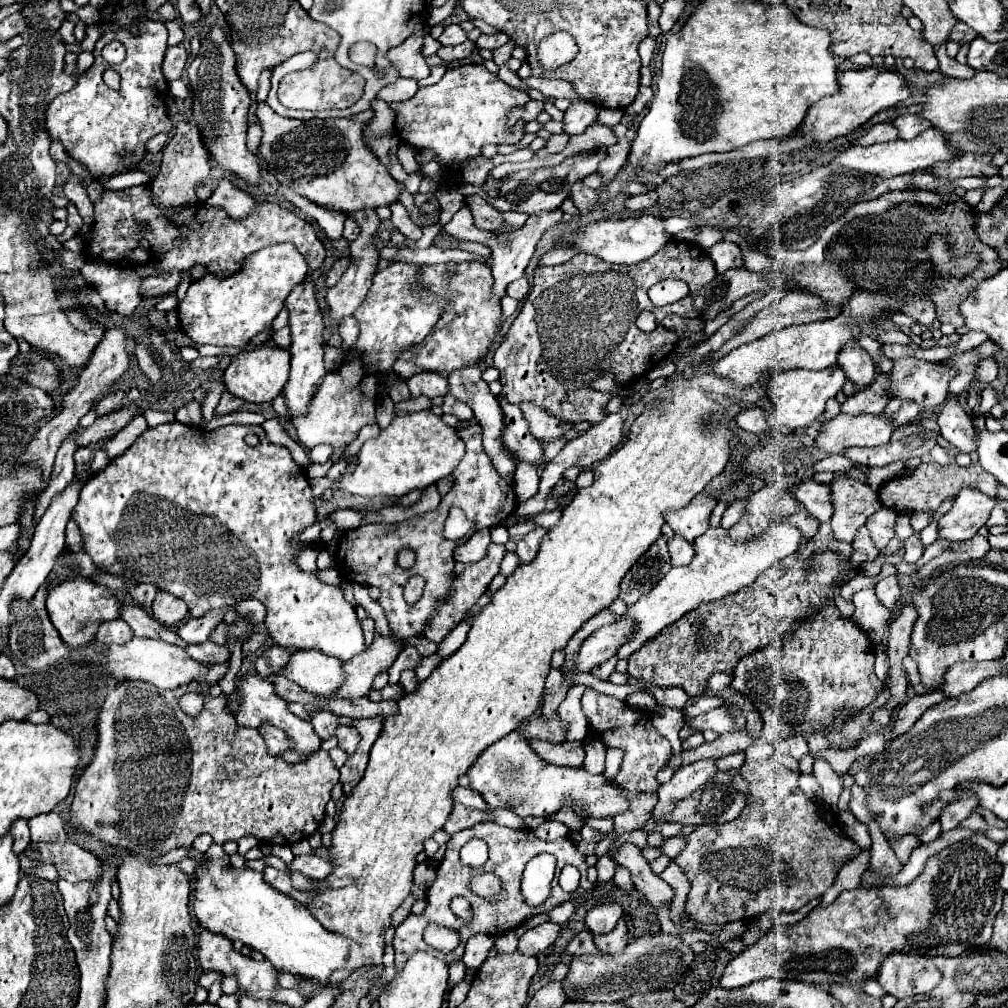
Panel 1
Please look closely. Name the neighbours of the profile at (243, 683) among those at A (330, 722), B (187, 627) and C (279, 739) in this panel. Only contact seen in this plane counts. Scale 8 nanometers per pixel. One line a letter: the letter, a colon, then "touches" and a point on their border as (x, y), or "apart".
A: touches (315, 732)
B: apart
C: touches (280, 729)

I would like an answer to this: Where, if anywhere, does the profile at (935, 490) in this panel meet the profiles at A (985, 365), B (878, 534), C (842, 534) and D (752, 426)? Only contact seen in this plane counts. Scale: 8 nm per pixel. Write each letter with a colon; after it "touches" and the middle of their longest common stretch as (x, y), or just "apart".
A: apart
B: touches (891, 509)
C: touches (879, 499)
D: apart

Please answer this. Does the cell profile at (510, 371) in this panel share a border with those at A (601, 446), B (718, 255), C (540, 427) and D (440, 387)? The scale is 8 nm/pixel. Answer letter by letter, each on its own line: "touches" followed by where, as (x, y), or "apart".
A: touches (600, 421)
B: touches (712, 261)
C: touches (547, 412)
D: apart

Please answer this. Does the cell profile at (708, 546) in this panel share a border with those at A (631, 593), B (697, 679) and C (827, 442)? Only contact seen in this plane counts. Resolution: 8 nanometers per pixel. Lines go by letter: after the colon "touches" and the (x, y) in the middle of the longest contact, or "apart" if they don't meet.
A: touches (652, 587)
B: touches (709, 602)
C: apart

